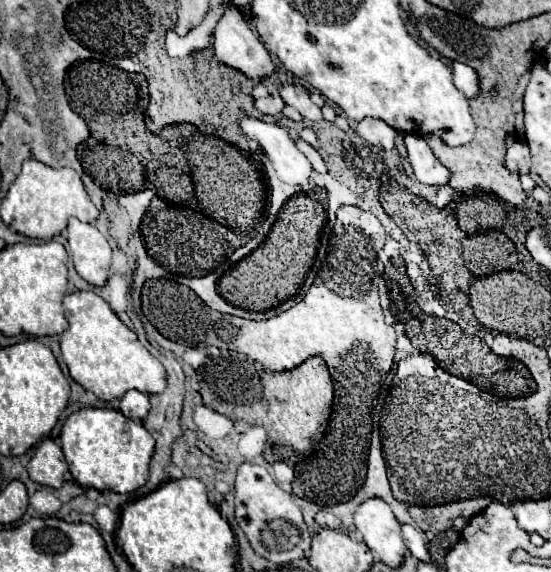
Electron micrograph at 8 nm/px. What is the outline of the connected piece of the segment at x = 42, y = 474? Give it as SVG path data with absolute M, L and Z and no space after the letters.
M46 438L36 448L32 460L28 462L28 474L34 482L50 488L60 488L64 484L64 476L68 472L68 464L64 460L64 452L56 440Z

